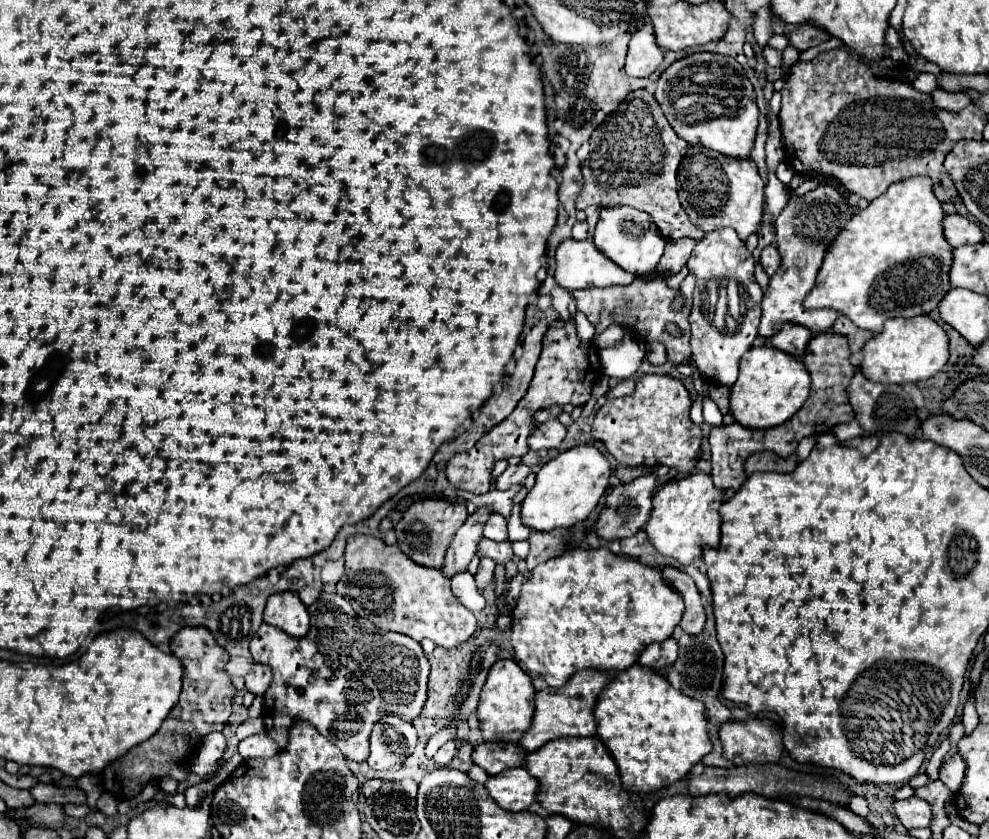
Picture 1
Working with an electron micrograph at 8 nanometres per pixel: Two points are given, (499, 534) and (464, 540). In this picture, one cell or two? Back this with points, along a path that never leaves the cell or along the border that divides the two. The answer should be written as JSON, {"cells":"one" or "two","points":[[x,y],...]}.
{"cells":"two","points":[[484,537],[482,533],[482,527],[485,525],[486,519],[488,519],[488,517],[492,513]]}

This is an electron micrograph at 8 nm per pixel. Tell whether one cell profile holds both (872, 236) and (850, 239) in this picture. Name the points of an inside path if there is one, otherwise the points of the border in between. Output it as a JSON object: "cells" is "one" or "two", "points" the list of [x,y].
{"cells":"one","points":[[860,235]]}

